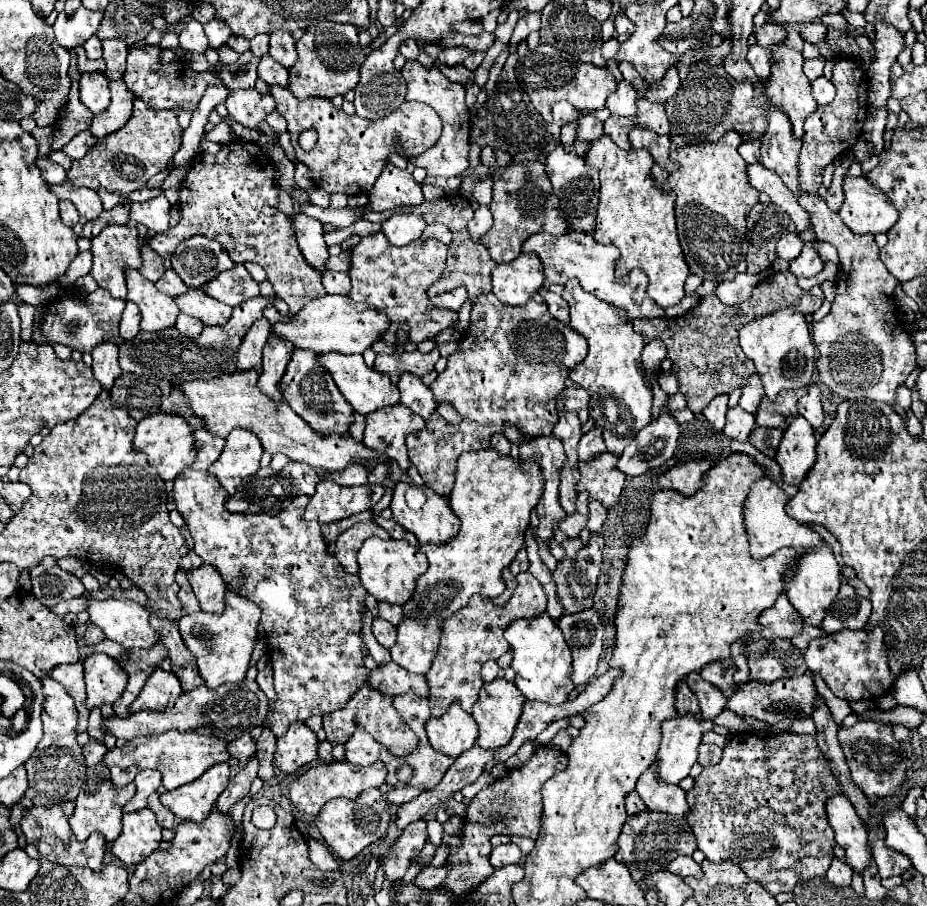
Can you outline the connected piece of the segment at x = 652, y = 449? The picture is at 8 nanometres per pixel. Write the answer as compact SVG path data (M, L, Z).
M664 410L656 420L644 426L624 448L622 456L618 458L618 468L626 476L640 476L644 472L662 468L674 454L678 446L680 424L676 418Z

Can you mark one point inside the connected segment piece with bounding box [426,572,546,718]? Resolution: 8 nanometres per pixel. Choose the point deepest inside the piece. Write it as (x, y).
(473, 635)

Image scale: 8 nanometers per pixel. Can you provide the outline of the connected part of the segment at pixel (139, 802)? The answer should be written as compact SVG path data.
M144 770L134 778L136 784L136 796L124 806L124 812L134 812L146 806L146 800L150 794L154 794L160 786L160 772L158 770Z

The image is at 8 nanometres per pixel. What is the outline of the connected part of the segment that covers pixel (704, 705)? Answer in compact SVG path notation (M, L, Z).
M690 672L686 676L686 684L696 694L696 698L700 702L700 712L704 718L712 720L714 716L718 716L724 710L726 698L720 694L718 688L714 688L706 680L702 680L702 676L698 672Z

